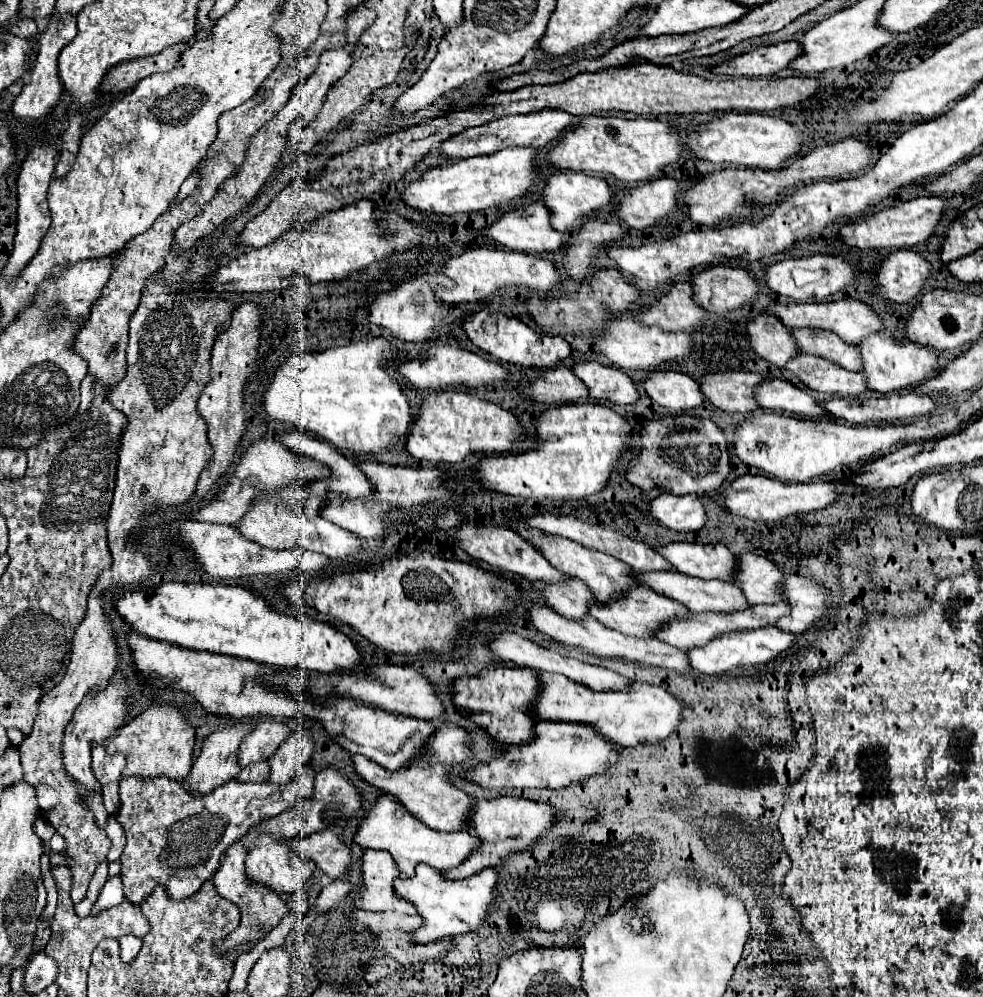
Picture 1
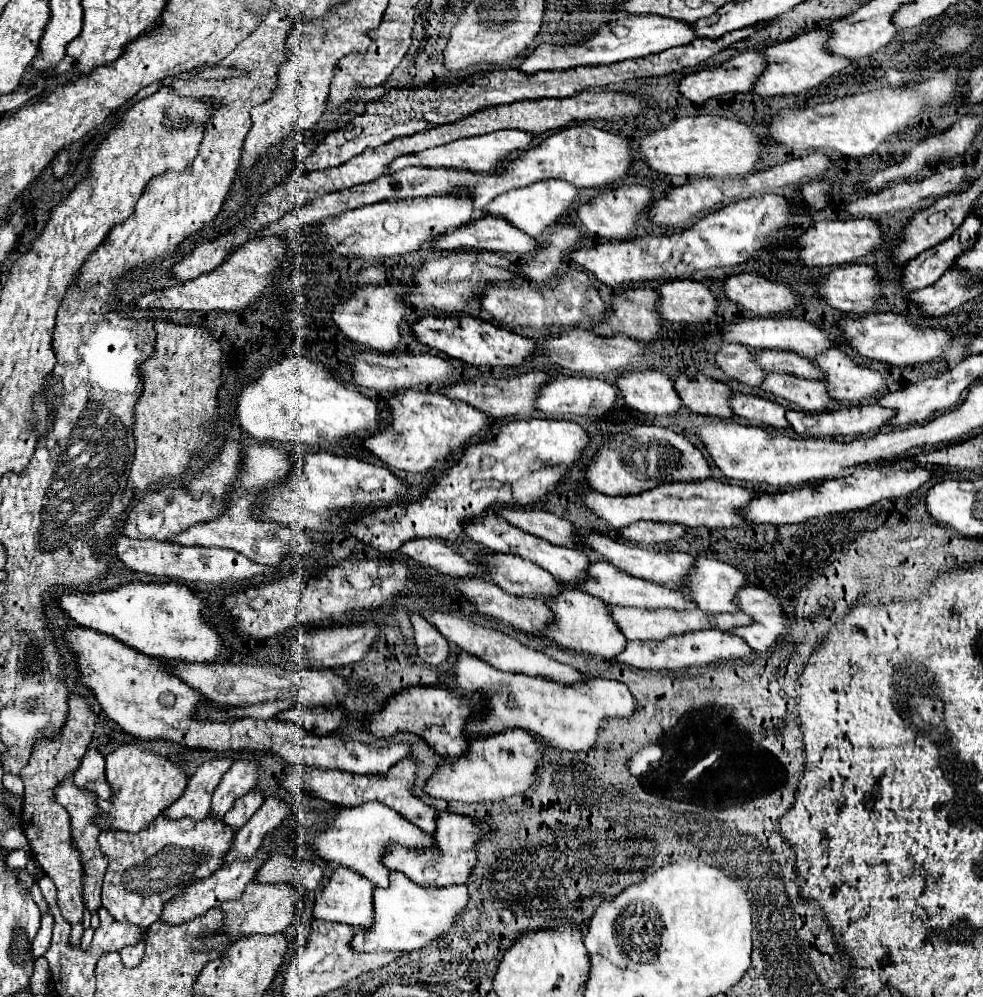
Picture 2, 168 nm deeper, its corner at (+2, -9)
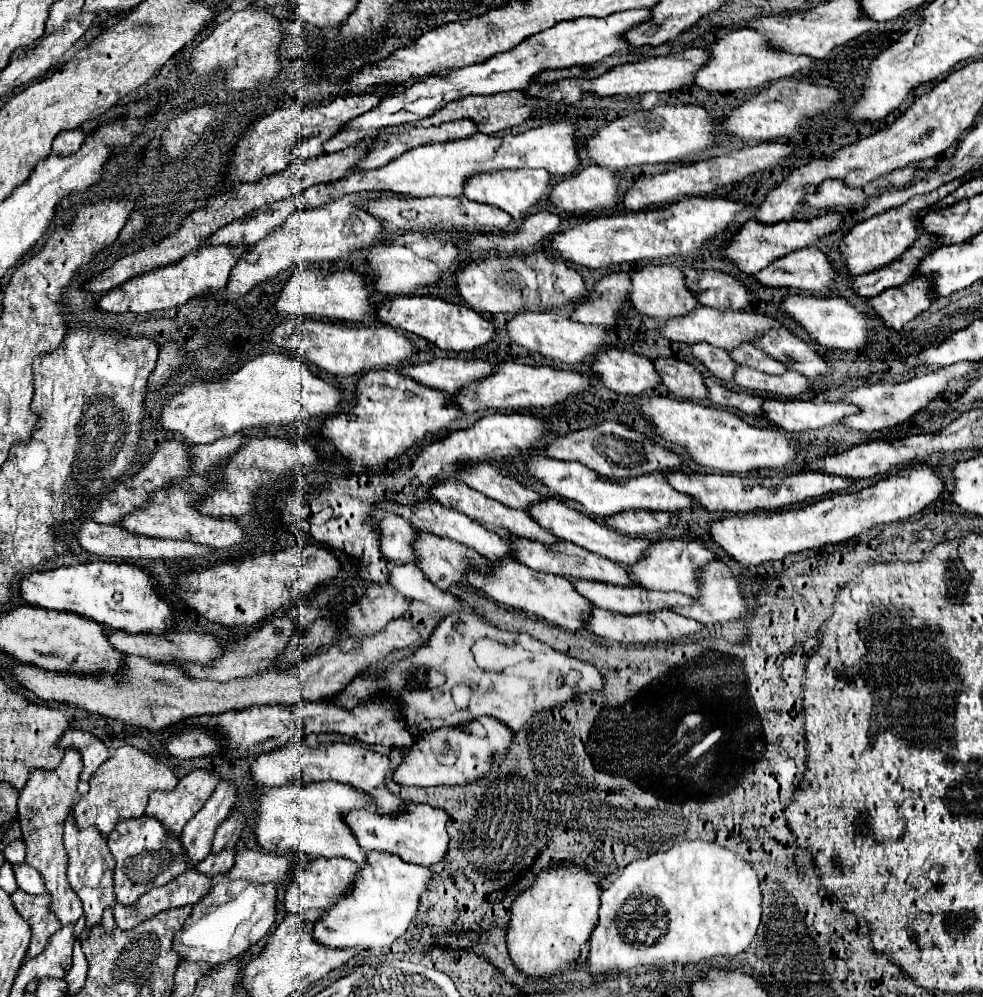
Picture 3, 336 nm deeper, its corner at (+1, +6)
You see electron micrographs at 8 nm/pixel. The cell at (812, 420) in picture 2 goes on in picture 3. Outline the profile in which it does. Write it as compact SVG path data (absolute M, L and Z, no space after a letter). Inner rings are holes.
M764 400L764 418L770 426L786 432L802 432L838 424L844 416L856 412L854 406L844 402L802 402L802 400Z

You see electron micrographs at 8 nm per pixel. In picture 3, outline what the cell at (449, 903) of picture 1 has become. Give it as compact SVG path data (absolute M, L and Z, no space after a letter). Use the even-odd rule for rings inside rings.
M366 852L366 864L364 864L364 868L358 870L358 876L356 876L356 882L352 884L352 888L348 888L346 894L332 908L326 908L322 918L318 918L314 922L314 932L312 932L314 940L326 948L336 948L336 950L344 950L344 948L370 950L370 948L390 946L396 938L400 938L406 932L408 924L416 916L418 900L428 890L430 878L432 878L432 872L424 866L406 864L404 860L398 860L398 856L394 856L394 854Z

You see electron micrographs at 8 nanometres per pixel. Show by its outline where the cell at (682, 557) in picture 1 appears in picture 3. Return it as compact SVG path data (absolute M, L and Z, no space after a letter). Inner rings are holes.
M544 498L540 500L540 504L534 504L528 514L532 518L536 518L536 522L546 528L548 532L552 532L556 538L564 540L564 542L572 542L576 546L582 546L584 550L588 552L594 552L598 556L604 556L616 564L624 564L624 566L630 566L634 562L638 562L642 558L642 554L648 550L648 546L652 544L650 540L642 540L642 538L630 538L630 536L622 536L622 534L616 534L612 528L608 526L602 526L598 524L596 520L580 514L578 510L566 506L566 502L562 500L556 500L556 498Z

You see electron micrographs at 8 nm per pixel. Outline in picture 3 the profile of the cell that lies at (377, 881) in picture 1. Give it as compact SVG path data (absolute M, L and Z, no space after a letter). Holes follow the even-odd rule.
M316 858L308 866L297 866L294 869L293 885L288 886L284 896L284 906L288 914L300 914L310 908L330 908L336 904L336 900L342 896L346 888L352 886L360 866L356 866L348 858Z

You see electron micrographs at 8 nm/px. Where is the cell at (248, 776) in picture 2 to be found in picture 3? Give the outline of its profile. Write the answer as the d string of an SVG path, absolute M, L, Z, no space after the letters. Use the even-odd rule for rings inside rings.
M222 780L214 794L208 798L206 806L184 826L180 834L180 844L184 848L188 866L194 868L210 854L210 844L216 828L224 822L230 808L236 802L236 790L230 780Z

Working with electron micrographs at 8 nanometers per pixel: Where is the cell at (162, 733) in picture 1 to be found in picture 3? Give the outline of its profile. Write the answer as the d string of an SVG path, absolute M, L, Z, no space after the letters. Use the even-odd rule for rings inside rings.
M124 744L116 750L112 750L112 756L106 764L102 764L94 778L90 780L90 792L80 796L80 800L72 808L74 822L78 828L88 828L94 826L100 830L102 836L108 836L118 822L130 820L130 818L140 818L144 816L144 808L148 802L148 796L154 790L160 792L170 792L178 784L178 778L172 774L172 770L152 756L140 752L138 748Z

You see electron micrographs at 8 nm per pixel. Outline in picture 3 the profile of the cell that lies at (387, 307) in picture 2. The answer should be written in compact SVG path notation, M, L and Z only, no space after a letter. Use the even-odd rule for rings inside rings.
M296 268L294 274L288 278L286 286L282 288L276 310L286 312L292 316L308 316L308 318L332 318L332 320L346 320L346 322L362 322L366 314L372 312L370 304L370 290L364 282L364 278L352 270L344 272L331 272L326 275L310 268Z

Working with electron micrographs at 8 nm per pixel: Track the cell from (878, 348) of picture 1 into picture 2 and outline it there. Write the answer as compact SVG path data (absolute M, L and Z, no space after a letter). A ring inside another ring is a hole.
M839 347L817 355L815 363L825 371L829 395L841 403L875 403L879 399L879 391L885 389L889 381L889 373L855 363L851 355L843 353Z

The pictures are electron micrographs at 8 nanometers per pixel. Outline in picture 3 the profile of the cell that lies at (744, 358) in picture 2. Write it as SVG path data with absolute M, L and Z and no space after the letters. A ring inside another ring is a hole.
M698 342L692 346L692 356L704 364L712 376L716 376L718 380L726 380L730 382L732 376L734 376L734 370L738 368L726 350L720 350L720 348L714 348L712 344L706 344L706 342Z

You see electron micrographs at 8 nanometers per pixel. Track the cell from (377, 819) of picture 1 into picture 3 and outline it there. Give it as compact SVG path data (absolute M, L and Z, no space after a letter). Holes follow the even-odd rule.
M312 782L312 784L288 784L278 788L262 788L252 792L258 802L254 834L260 848L268 852L300 850L310 856L344 856L354 860L358 866L366 864L364 852L360 850L354 834L342 820L346 810L372 810L370 798L346 784L338 782Z

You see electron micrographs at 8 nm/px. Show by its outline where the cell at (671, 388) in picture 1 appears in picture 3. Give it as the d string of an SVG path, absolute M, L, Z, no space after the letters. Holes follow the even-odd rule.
M606 350L592 364L590 370L600 378L600 382L618 394L646 394L660 386L660 376L652 360L628 352L628 350Z

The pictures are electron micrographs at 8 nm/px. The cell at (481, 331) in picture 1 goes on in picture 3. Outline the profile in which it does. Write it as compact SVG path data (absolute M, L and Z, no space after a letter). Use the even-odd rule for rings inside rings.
M398 296L392 300L384 300L376 310L374 316L378 322L416 334L432 344L436 344L440 350L452 350L452 352L462 352L462 350L474 350L482 344L488 344L494 336L494 324L484 320L480 314L476 314L468 306L460 304L450 304L440 298L430 298L430 296Z

